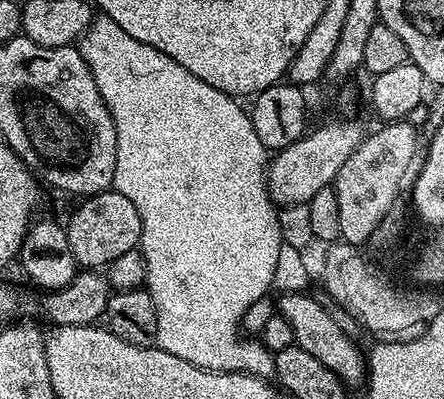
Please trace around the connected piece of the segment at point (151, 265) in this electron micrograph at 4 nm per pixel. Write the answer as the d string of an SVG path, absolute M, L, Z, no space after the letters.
M104 16L94 17L92 24L86 28L85 34L79 39L79 49L83 56L83 60L87 60L87 68L91 68L91 74L95 76L99 94L103 96L103 100L111 112L111 120L115 124L115 136L117 139L115 140L115 176L113 177L112 189L118 190L123 196L127 196L127 200L131 200L131 204L135 204L135 208L139 212L139 220L141 221L141 244L139 253L145 260L144 285L147 287L151 300L155 304L155 316L159 320L157 345L160 346L161 349L171 352L171 356L179 356L179 360L187 360L191 364L195 364L204 370L244 370L246 372L252 372L255 376L259 376L266 380L272 379L275 375L275 364L273 363L274 351L268 350L260 341L254 340L249 336L242 336L239 333L242 329L241 321L243 320L244 313L247 312L247 308L264 294L270 293L271 287L273 286L273 277L275 276L275 264L278 263L279 250L283 243L283 237L281 237L281 222L277 219L279 210L273 199L269 196L269 187L265 185L267 151L265 145L259 140L259 136L255 136L252 117L250 117L246 111L245 114L241 111L241 106L237 103L240 101L238 101L236 97L224 94L219 88L211 88L211 84L199 80L199 76L191 76L191 72L187 72L187 68L183 68L183 64L175 64L175 60L171 60L171 56L159 52L159 48L151 48L151 44L143 44L141 41L135 40L135 36L127 36L127 32L123 32L123 28L119 28L119 24L115 24L115 20L111 20L110 18Z

